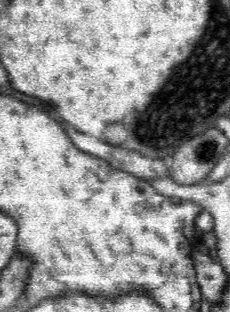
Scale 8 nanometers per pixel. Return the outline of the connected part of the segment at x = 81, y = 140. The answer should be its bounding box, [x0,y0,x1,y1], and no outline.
[67,129,169,182]

